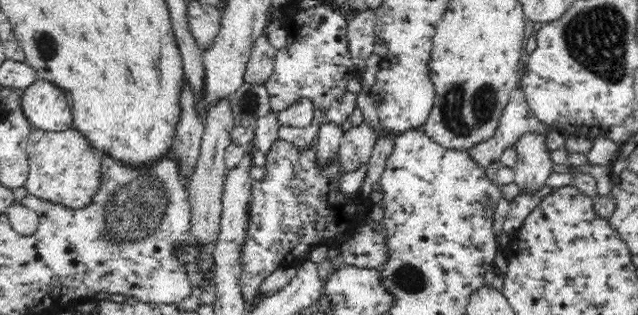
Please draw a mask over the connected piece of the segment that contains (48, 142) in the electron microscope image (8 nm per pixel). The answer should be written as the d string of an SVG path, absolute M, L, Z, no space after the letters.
M33 128L26 151L29 172L24 186L28 194L73 209L91 204L101 180L102 154L95 152L86 136L76 128L61 132Z

